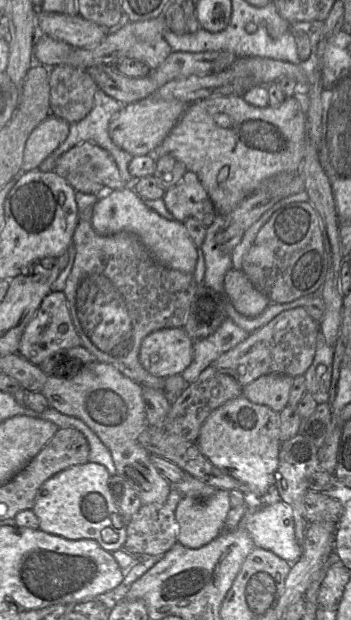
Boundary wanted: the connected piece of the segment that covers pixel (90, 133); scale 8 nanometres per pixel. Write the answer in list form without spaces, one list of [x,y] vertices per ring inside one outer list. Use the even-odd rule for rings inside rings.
[[[98,88],[95,92],[94,105],[91,112],[81,121],[70,124],[70,130],[66,140],[41,163],[39,169],[43,172],[54,171],[57,160],[61,155],[79,144],[84,142],[91,142],[110,153],[117,164],[122,179],[128,184],[128,186],[132,186],[133,188],[134,177],[129,172],[129,163],[133,159],[133,156],[117,147],[111,140],[109,134],[109,124],[111,120],[120,112],[122,107],[123,105],[120,104],[117,100],[110,97],[100,88]]]

